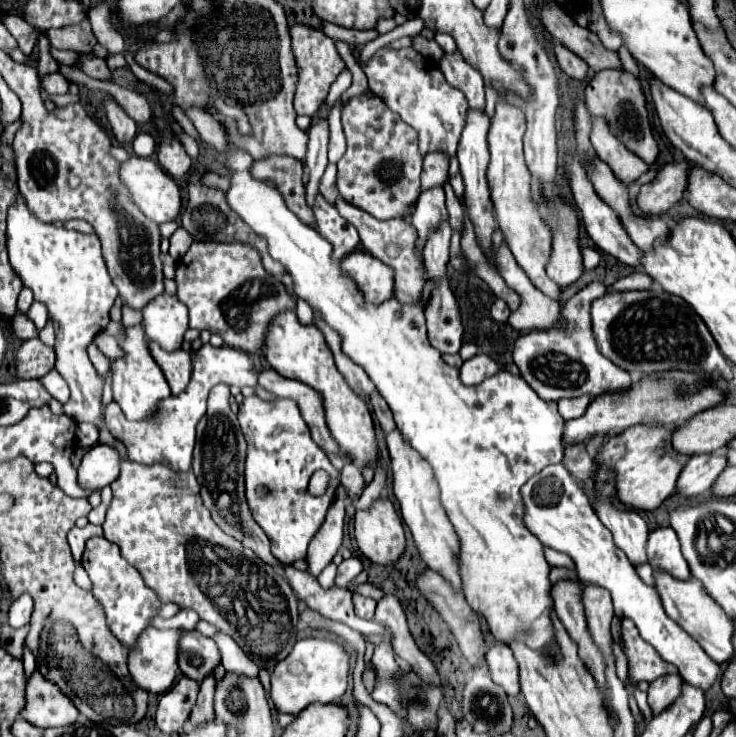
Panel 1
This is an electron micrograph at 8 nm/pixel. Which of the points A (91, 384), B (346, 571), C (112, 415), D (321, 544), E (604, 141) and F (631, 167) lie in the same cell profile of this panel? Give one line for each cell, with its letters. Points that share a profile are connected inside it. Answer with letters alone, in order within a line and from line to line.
A
B
C
D
E F

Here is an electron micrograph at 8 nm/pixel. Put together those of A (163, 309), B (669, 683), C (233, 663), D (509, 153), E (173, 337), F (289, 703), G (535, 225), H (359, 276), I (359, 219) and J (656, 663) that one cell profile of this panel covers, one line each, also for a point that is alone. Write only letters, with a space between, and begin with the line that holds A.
A E
B
C
D G
F
H
I
J

